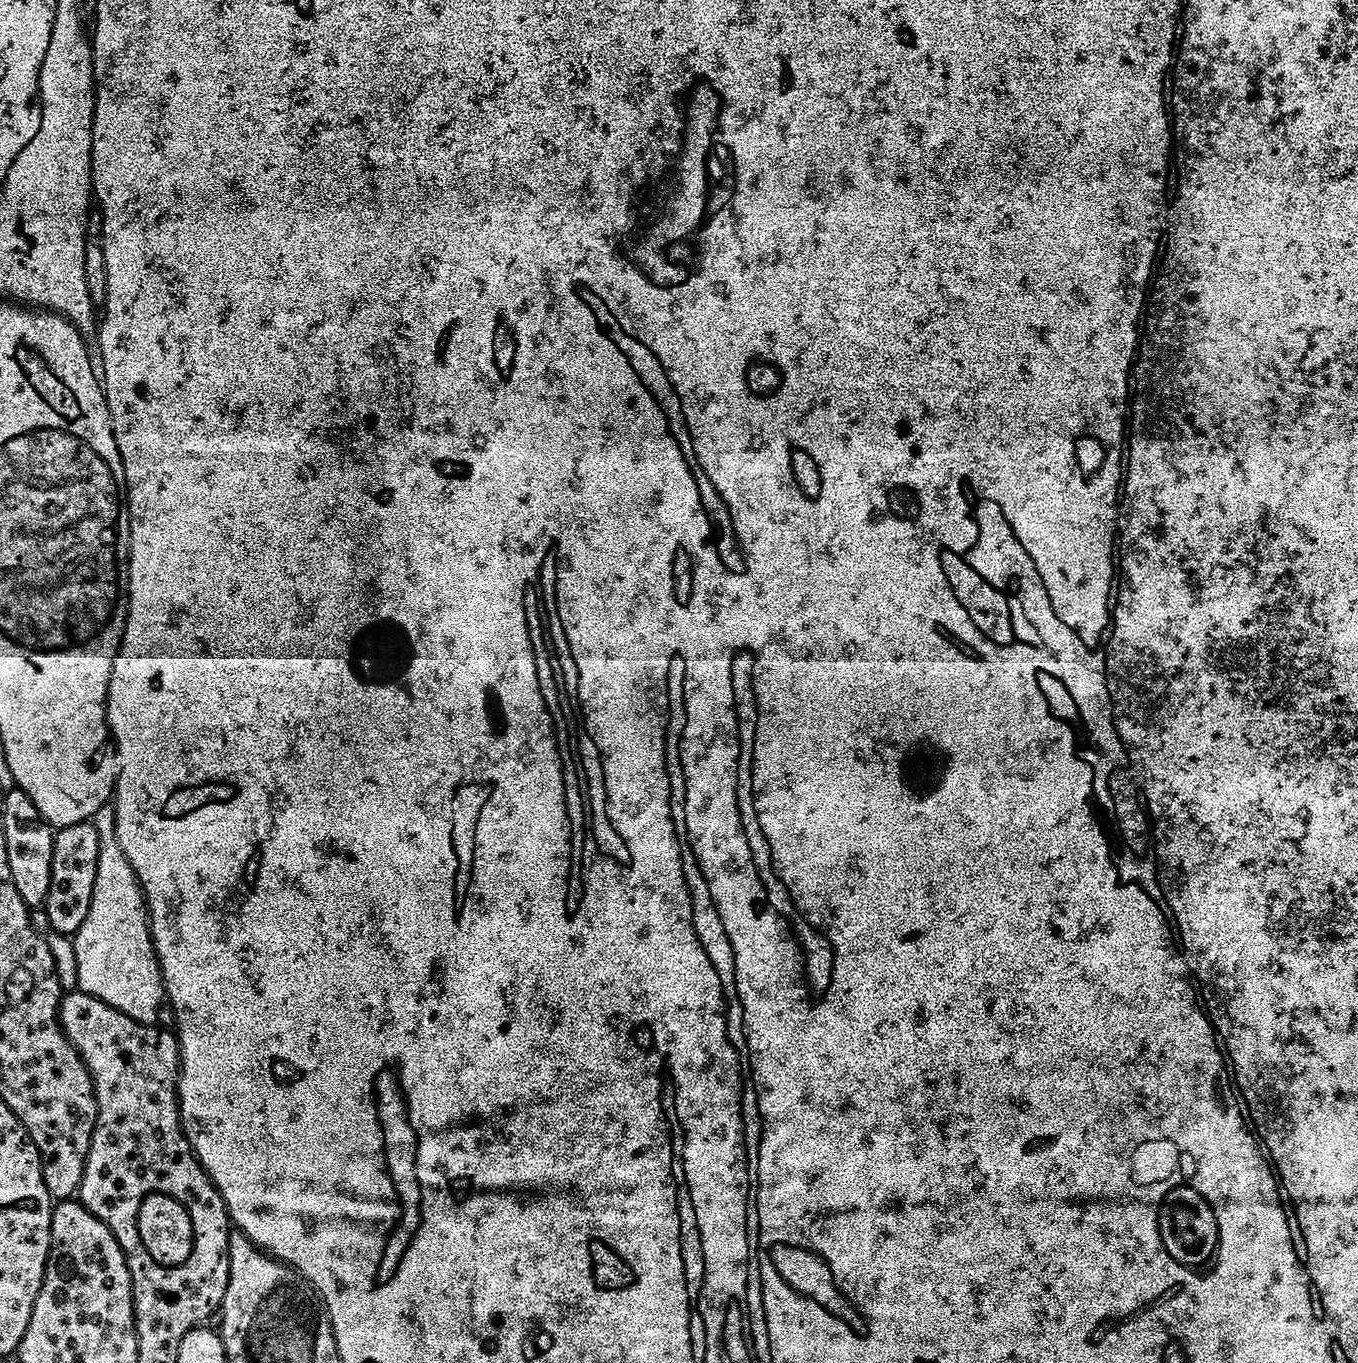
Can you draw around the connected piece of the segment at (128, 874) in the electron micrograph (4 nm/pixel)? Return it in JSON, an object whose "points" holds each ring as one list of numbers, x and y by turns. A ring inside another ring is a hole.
{"points":[[115,803,102,806,94,823,100,839,98,878,94,882,90,914,86,914,86,922,82,922,82,930,78,930,74,938,78,988,126,1014,131,1020,152,1026,159,1021,156,1019,160,1016,160,1003,163,1005,166,1000,164,976,160,973,160,959,152,941,144,893,118,842]]}

